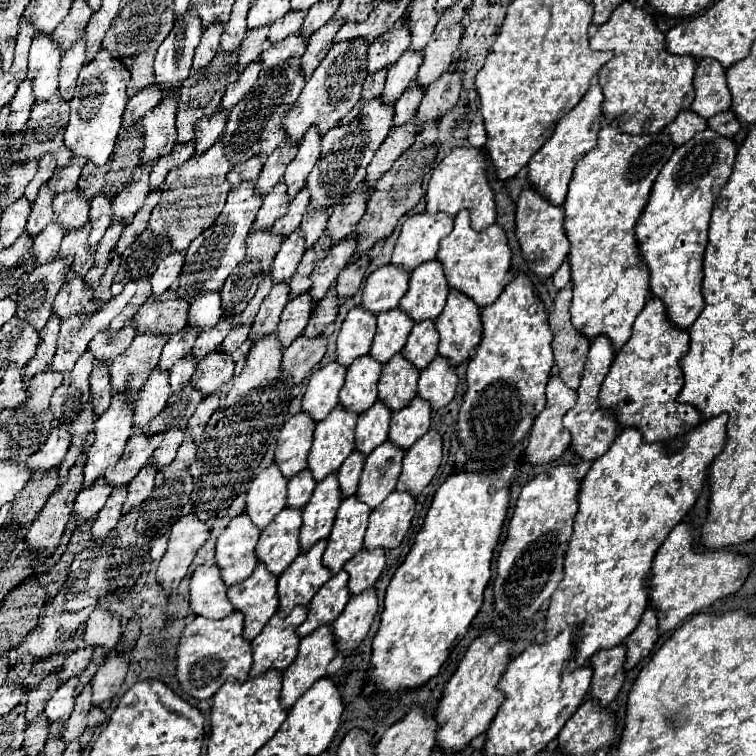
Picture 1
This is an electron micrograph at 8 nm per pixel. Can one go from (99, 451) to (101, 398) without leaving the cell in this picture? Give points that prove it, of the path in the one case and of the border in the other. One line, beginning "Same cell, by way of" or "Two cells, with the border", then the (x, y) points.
Two cells, with the border (97, 417), (100, 417), (104, 412), (106, 412), (106, 410), (108, 410), (110, 404), (112, 403), (114, 394)

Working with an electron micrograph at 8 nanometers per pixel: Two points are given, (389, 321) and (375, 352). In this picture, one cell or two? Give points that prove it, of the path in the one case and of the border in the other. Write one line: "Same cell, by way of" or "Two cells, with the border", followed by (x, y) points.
Same cell, by way of (380, 347)

